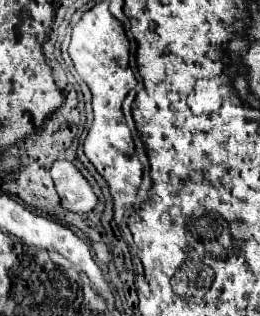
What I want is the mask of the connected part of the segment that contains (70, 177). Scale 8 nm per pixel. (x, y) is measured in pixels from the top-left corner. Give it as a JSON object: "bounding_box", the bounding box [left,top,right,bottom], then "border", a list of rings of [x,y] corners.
{"bounding_box":[51,159,97,213],"border":[[[59,159],[51,167],[51,177],[55,181],[55,191],[61,199],[61,207],[73,213],[89,213],[97,205],[97,197],[91,185],[77,171],[77,167],[65,159]]]}

